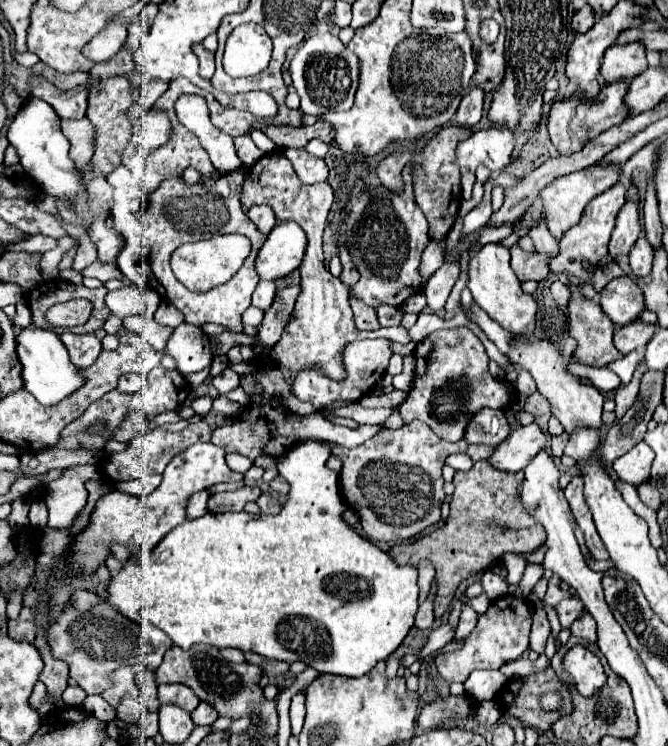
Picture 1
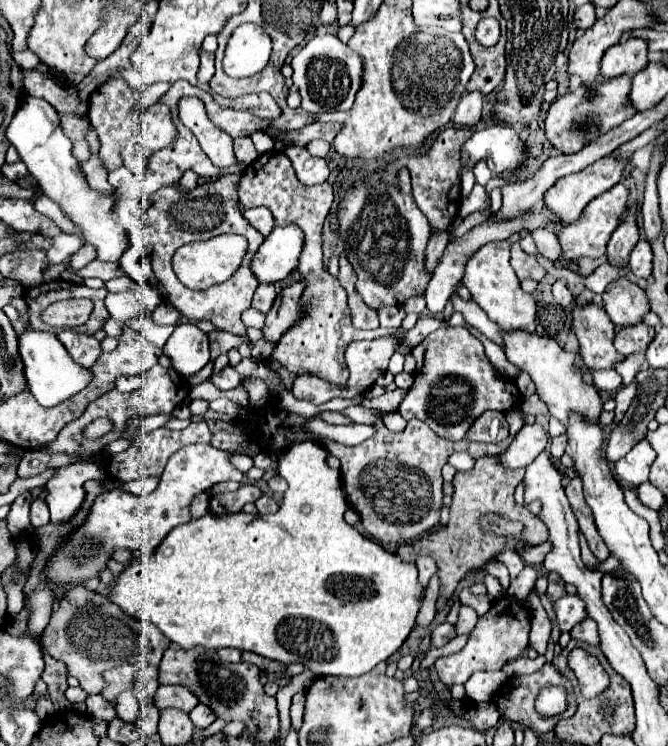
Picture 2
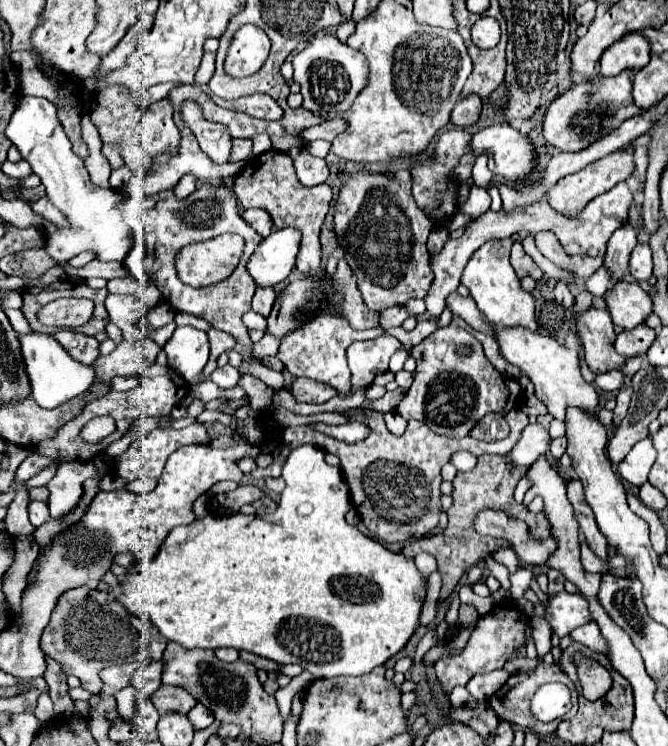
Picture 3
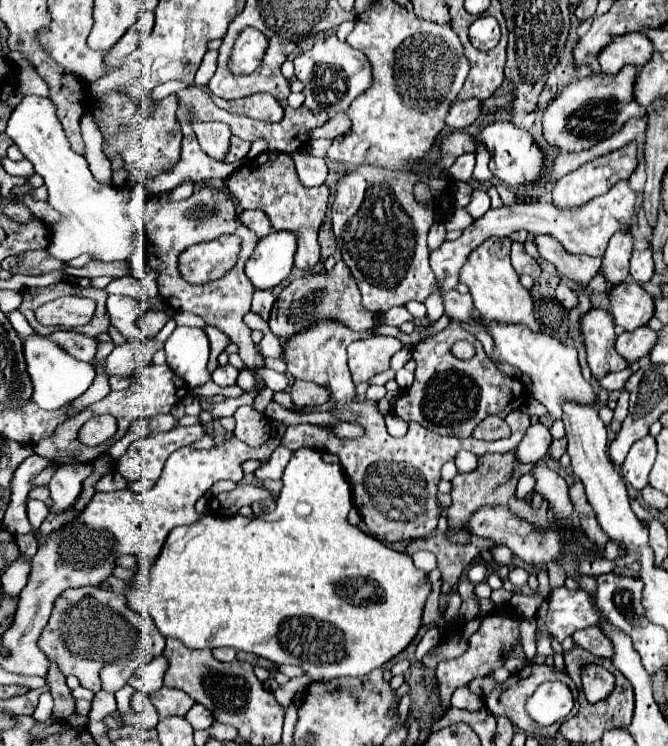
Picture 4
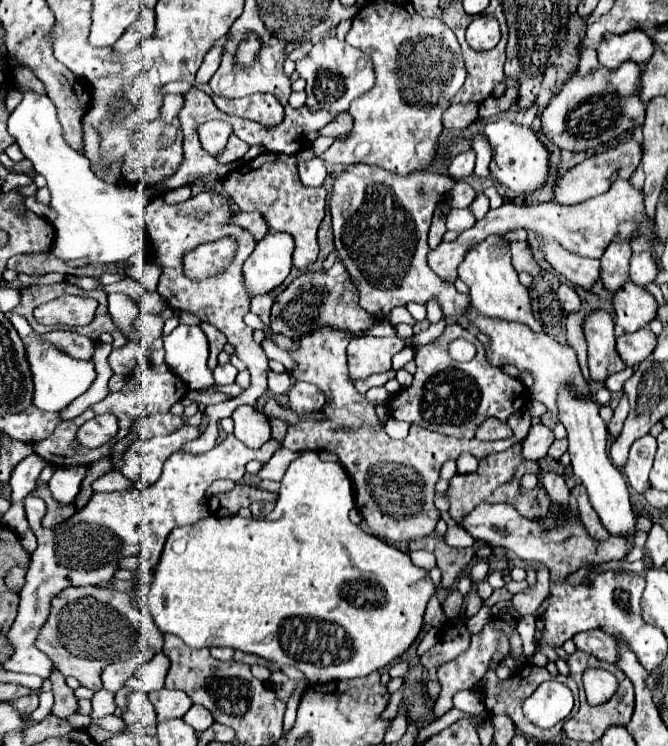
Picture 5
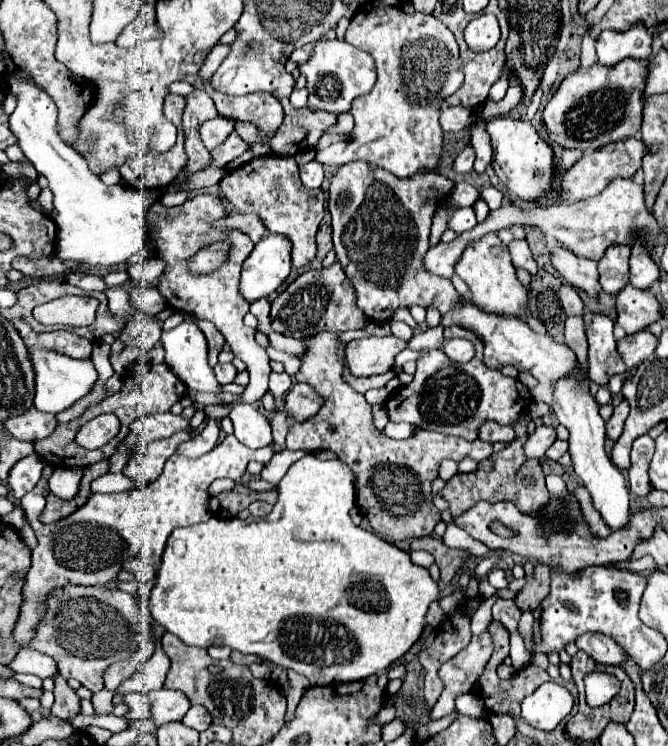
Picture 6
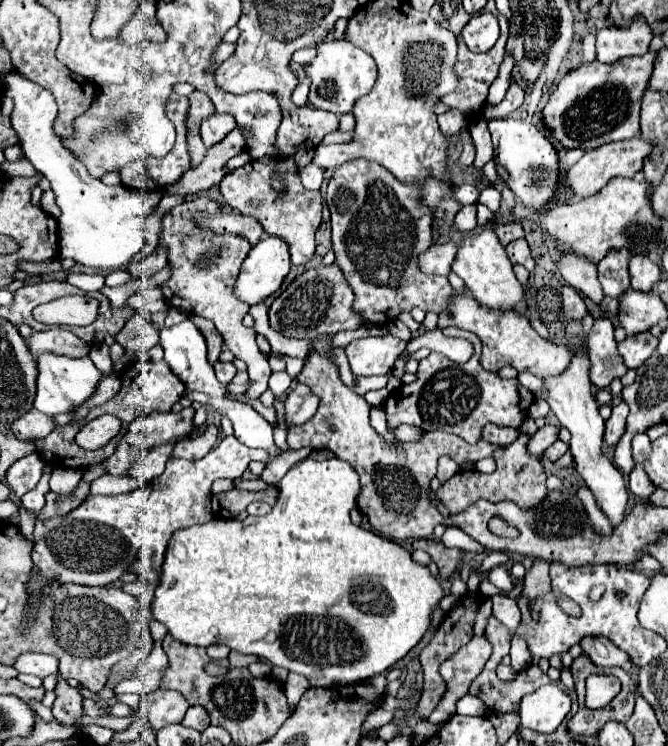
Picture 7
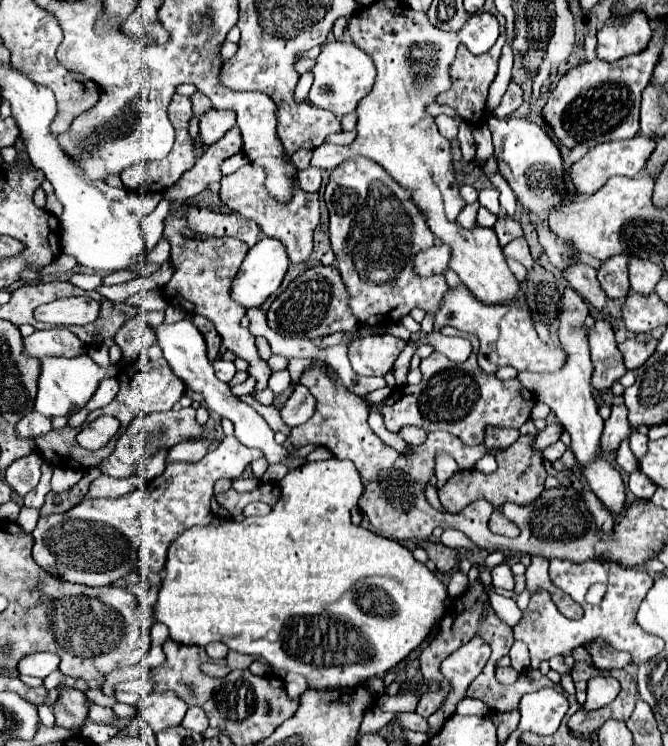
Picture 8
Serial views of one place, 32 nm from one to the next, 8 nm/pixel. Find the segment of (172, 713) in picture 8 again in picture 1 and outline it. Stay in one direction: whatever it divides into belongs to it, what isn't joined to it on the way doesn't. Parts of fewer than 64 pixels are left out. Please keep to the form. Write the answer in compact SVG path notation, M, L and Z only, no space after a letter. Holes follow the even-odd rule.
M160 684L158 698L162 704L178 704L188 712L200 704L200 698L186 684Z

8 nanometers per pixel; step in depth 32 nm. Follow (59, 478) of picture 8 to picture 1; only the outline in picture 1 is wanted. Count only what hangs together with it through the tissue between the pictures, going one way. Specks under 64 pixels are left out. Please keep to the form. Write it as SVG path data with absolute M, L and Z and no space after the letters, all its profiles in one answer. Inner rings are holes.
M76 466L64 470L60 480L48 484L48 528L70 530L76 522L76 516L86 506L88 490L84 488L86 480L98 480L98 466Z

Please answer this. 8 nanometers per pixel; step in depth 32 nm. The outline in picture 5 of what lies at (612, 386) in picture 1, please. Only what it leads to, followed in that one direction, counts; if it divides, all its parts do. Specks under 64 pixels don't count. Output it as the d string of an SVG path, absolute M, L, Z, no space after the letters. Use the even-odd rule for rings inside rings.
M626 368L626 370L622 370L622 372L610 374L602 384L604 384L604 388L608 388L610 392L620 392L622 386L624 386L624 382L626 382L630 376L632 376L632 368Z

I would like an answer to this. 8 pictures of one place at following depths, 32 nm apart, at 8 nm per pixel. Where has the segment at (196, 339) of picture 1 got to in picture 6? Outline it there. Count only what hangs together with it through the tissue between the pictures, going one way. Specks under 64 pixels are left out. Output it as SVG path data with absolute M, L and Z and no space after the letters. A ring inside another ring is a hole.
M182 322L178 328L162 332L162 346L166 350L166 364L190 390L220 392L220 384L206 360L206 338L196 324Z

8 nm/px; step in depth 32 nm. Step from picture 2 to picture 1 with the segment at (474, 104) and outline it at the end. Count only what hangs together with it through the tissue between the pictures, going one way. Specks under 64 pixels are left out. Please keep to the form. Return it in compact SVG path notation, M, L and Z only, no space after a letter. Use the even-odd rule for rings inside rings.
M474 86L464 98L462 98L462 104L458 106L458 112L454 116L454 122L458 126L474 126L480 122L480 116L482 116L482 100L484 100L484 90L480 86Z

